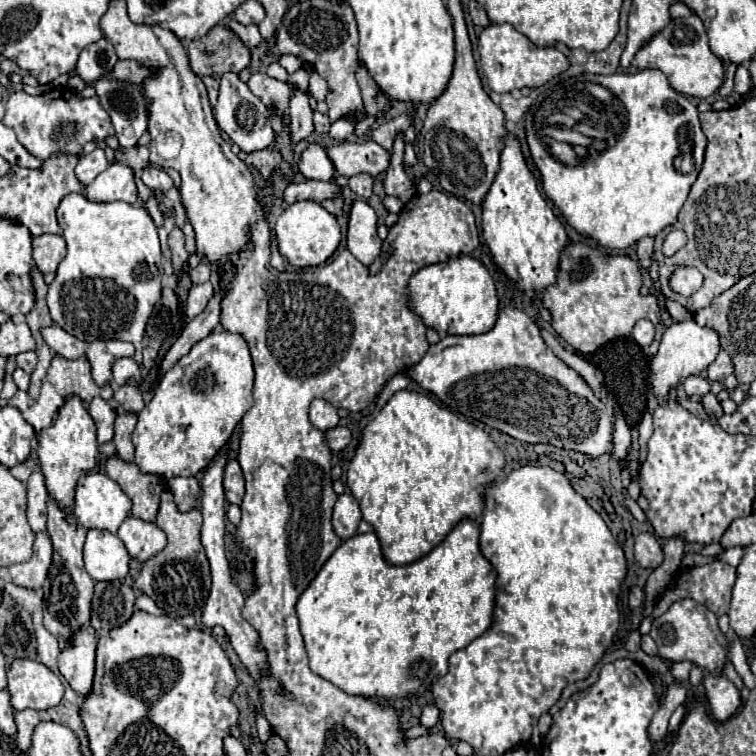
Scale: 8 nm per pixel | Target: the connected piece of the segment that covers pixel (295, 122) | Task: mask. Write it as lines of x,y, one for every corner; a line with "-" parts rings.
295,89
289,109
291,109
289,135
291,135
293,143
299,143
313,133
313,111
309,107
309,95
301,89

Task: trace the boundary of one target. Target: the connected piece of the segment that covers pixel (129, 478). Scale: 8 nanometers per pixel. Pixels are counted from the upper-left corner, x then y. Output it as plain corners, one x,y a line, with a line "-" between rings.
115,455
107,461
105,471
107,471
109,477
113,477
113,481
117,481
117,485
121,485
123,493
131,499
131,503
133,503
131,515
137,517
137,519
143,519
143,521
155,521
157,509
159,509
159,495
161,495
161,491
165,489
163,477
159,477
159,475
145,475
145,473
141,473
141,471
137,469
135,463
125,463
125,461
121,461
121,459
115,457

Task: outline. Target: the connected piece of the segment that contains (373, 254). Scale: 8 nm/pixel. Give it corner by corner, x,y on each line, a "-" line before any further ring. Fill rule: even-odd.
361,199
353,201
349,211
347,249
363,265
371,265
381,253
381,239
377,237
377,215

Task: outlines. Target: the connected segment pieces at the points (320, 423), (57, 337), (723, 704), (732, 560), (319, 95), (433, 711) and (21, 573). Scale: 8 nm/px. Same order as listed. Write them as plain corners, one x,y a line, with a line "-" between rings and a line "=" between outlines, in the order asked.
315,399
315,401
311,403
309,419
311,419
311,423
313,423
319,431
329,431
329,429
337,427
337,423
339,423
337,409
335,409
331,403
327,403
325,399
=
49,325
49,327
41,329
41,335
43,335
45,343
49,345
49,349
53,349
57,355
63,355
67,359
77,359
85,353
83,343
77,337
63,331
59,325
=
705,675
705,703
717,721
727,721
741,705
739,689
725,675
=
733,547
733,549
725,549
725,551
721,551
721,553
719,553
719,555
715,555
713,559
717,559
717,561
723,561
723,563
729,563
729,565
737,567
737,565
739,565
739,561
741,561
741,557
743,557
743,549
=
313,71
311,81
309,81
309,95
313,95
317,101
321,101
321,99
325,99
325,93
327,93
325,79
=
427,705
421,713
421,725
423,727
433,727
437,721
439,721
439,709
435,705
=
37,533
33,557
21,565
9,567
13,583
19,587
25,587
25,589
41,589
43,581
47,577
47,571
51,567
51,555
53,555
53,545
49,541
49,535

